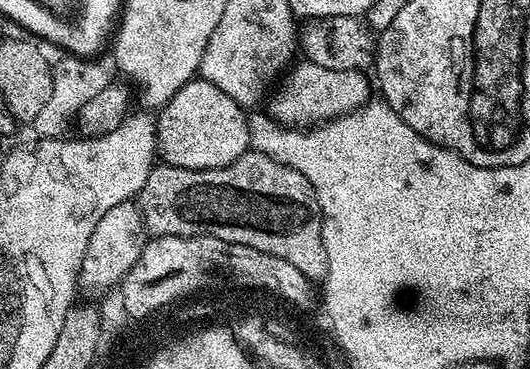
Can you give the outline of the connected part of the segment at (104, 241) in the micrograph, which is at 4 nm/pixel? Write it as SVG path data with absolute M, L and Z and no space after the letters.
M127 200L115 205L105 213L93 231L90 243L86 247L85 257L82 259L82 273L80 284L85 288L109 289L115 288L127 278L129 269L139 260L145 242L146 227L142 211L134 200Z

